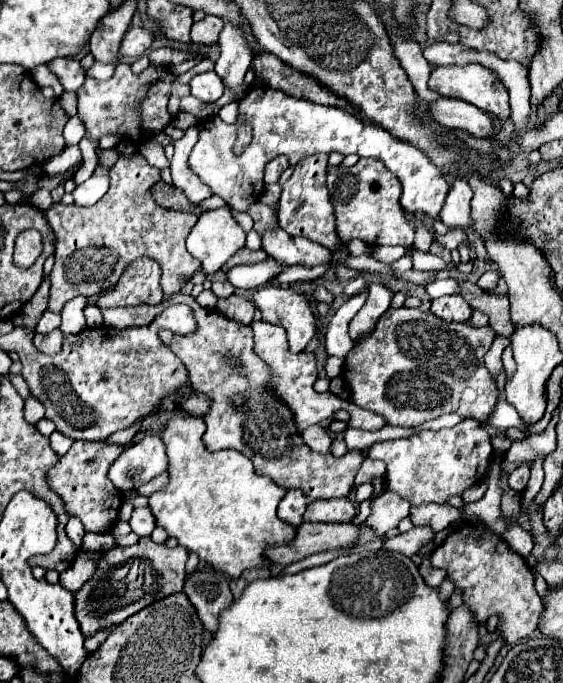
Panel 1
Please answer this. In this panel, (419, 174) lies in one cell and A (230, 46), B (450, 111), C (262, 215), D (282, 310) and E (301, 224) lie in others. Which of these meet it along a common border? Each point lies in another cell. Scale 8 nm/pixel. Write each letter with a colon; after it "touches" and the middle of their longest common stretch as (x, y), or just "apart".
A: touches (246, 95)
B: apart
C: touches (251, 204)
D: apart
E: touches (311, 154)

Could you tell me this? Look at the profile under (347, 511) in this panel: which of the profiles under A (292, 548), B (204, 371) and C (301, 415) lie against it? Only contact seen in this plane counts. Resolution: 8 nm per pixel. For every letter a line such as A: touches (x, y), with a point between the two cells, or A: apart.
A: touches (327, 522)
B: touches (328, 498)
C: apart

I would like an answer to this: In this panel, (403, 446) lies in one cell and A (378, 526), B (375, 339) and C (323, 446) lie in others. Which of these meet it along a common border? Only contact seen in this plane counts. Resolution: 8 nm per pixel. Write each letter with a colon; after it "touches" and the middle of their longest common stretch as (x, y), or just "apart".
A: touches (399, 496)
B: touches (475, 419)
C: apart

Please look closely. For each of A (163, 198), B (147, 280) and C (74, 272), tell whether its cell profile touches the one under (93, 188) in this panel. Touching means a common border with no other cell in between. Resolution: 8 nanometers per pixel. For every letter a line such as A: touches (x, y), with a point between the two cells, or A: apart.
A: apart
B: apart
C: touches (98, 199)

